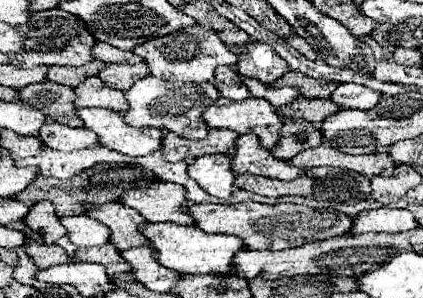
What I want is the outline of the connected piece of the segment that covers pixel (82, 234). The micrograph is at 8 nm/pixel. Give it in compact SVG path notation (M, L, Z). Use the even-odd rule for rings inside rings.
M87 214L65 216L61 220L69 232L67 236L77 246L103 246L111 238L111 230Z

